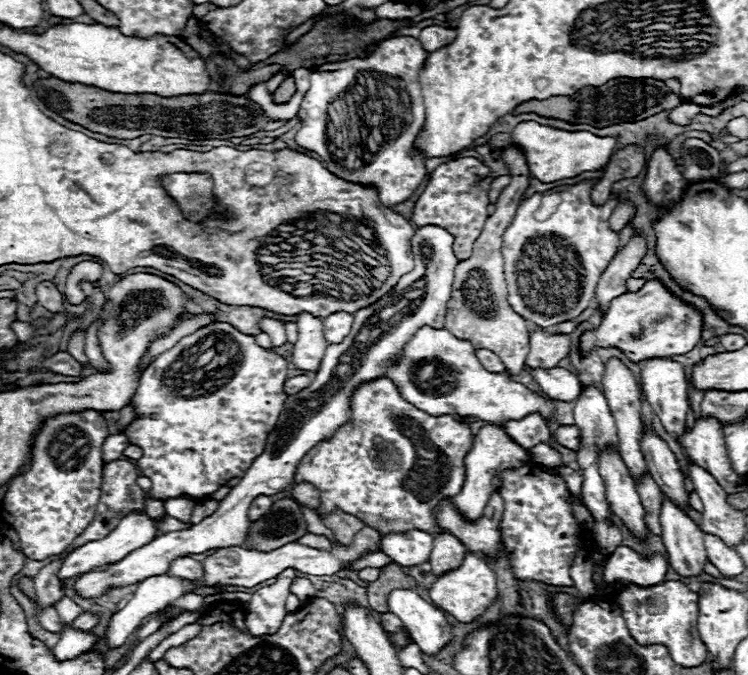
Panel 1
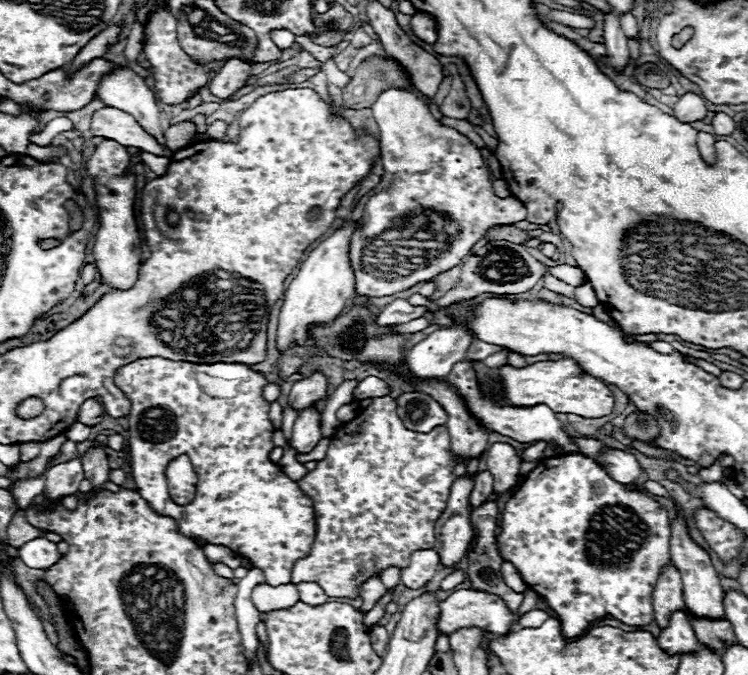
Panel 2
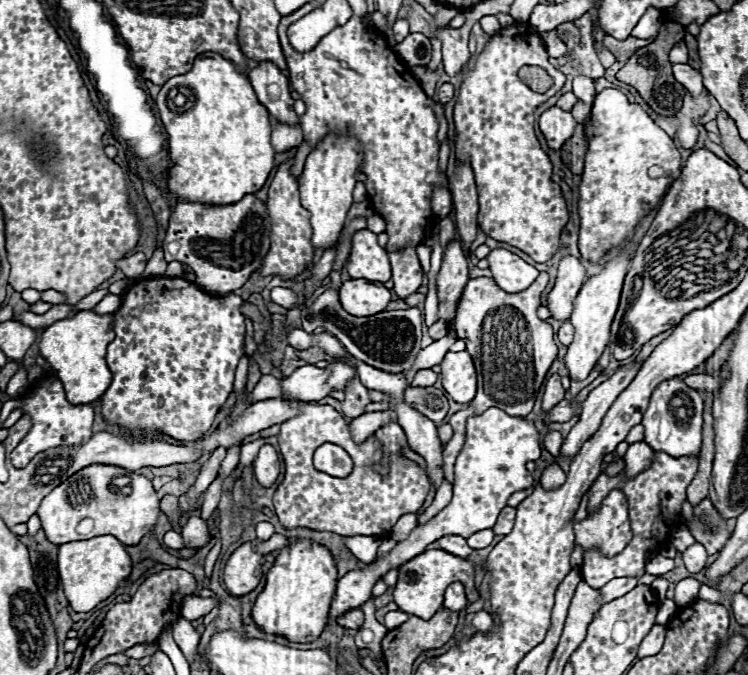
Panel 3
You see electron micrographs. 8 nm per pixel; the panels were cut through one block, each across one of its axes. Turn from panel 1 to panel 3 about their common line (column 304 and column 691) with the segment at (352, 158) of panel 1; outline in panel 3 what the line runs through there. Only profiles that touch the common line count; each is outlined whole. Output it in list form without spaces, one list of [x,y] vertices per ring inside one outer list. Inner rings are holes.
[[[702,90],[700,96],[696,98],[690,92],[686,92],[684,104],[676,112],[678,126],[676,126],[676,136],[674,136],[682,148],[694,148],[694,144],[698,142],[700,118],[708,112],[708,108],[710,108],[710,94],[706,90]]]

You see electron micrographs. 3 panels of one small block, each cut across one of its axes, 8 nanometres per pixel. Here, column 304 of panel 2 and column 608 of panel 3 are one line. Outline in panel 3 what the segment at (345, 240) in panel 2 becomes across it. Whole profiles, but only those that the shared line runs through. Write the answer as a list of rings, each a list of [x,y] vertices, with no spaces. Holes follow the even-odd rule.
[[[620,250],[616,256],[612,256],[610,260],[604,262],[602,270],[596,276],[588,278],[584,282],[584,286],[580,288],[580,292],[576,296],[574,312],[570,316],[570,322],[574,324],[576,334],[574,334],[574,342],[568,346],[568,354],[564,358],[572,380],[584,380],[590,374],[590,370],[596,366],[600,354],[604,352],[604,348],[610,340],[610,324],[618,310],[622,282],[628,272],[628,260],[630,260],[630,252]]]

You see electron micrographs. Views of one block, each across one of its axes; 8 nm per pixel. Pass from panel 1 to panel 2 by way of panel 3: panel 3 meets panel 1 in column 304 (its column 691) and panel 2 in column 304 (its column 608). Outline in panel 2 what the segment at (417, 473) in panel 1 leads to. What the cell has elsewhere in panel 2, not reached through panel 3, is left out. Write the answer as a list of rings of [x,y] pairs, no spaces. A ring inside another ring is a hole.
[[[382,396],[382,398],[372,398],[372,404],[368,404],[366,408],[360,410],[360,414],[342,424],[340,430],[330,436],[330,446],[328,446],[328,452],[326,452],[326,458],[324,460],[318,460],[316,468],[310,470],[304,478],[298,480],[298,486],[304,494],[308,494],[312,500],[314,500],[314,510],[316,510],[316,542],[314,542],[314,548],[312,552],[306,556],[306,558],[300,558],[294,568],[292,568],[292,582],[298,584],[298,582],[318,582],[322,586],[322,590],[328,594],[328,596],[338,596],[338,598],[358,598],[360,596],[360,586],[370,578],[370,576],[380,576],[386,568],[390,566],[396,566],[396,568],[406,568],[406,564],[410,562],[410,554],[414,552],[414,548],[434,548],[436,544],[436,536],[434,536],[434,526],[436,526],[436,520],[438,516],[444,512],[446,508],[446,500],[448,500],[448,494],[450,494],[450,488],[456,480],[454,476],[454,466],[458,464],[458,458],[452,454],[450,450],[450,432],[428,432],[428,434],[422,434],[422,432],[412,432],[408,430],[398,412],[396,412],[396,400],[390,398],[390,396]]]

